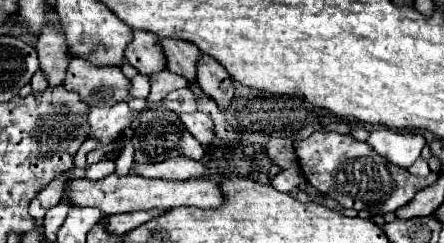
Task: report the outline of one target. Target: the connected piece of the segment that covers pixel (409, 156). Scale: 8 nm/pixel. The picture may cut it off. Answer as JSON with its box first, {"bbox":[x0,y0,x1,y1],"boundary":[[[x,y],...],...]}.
{"bbox":[365,129,425,169],"boundary":[[[377,129],[367,137],[365,143],[371,145],[377,155],[387,159],[387,163],[395,163],[401,169],[409,169],[415,159],[419,159],[421,149],[425,145],[425,137],[415,133],[395,133],[389,129]]]}

